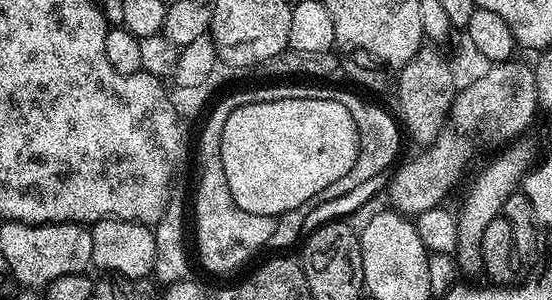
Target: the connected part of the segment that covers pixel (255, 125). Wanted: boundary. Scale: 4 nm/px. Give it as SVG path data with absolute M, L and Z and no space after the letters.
M293 99L265 101L261 104L241 105L229 113L229 121L225 121L225 129L221 133L221 165L225 169L225 181L229 181L229 193L233 193L233 201L245 209L245 213L258 215L284 215L289 209L297 209L297 205L305 205L315 201L318 195L322 196L333 185L333 181L341 181L349 169L353 169L353 161L359 156L359 138L357 125L353 125L353 117L345 105L333 100Z

